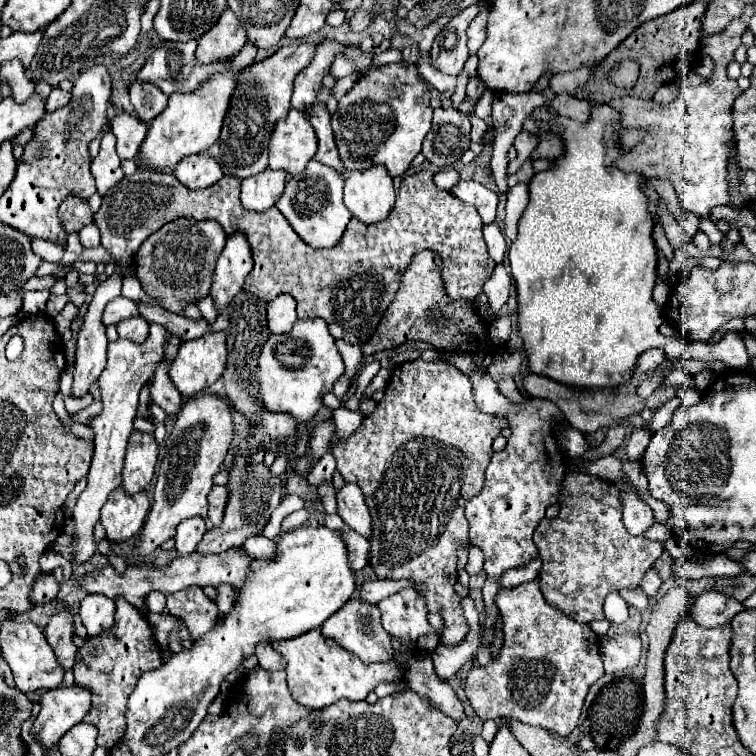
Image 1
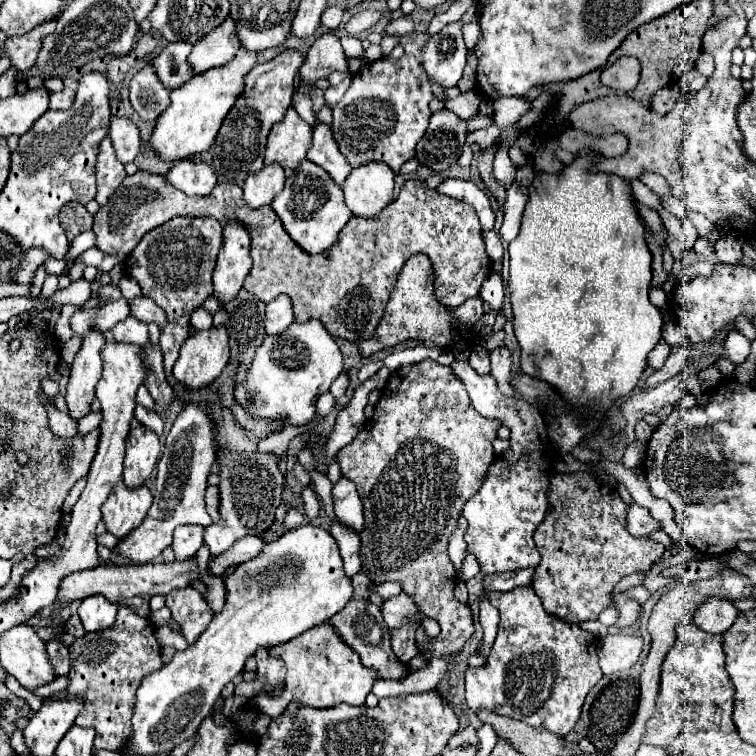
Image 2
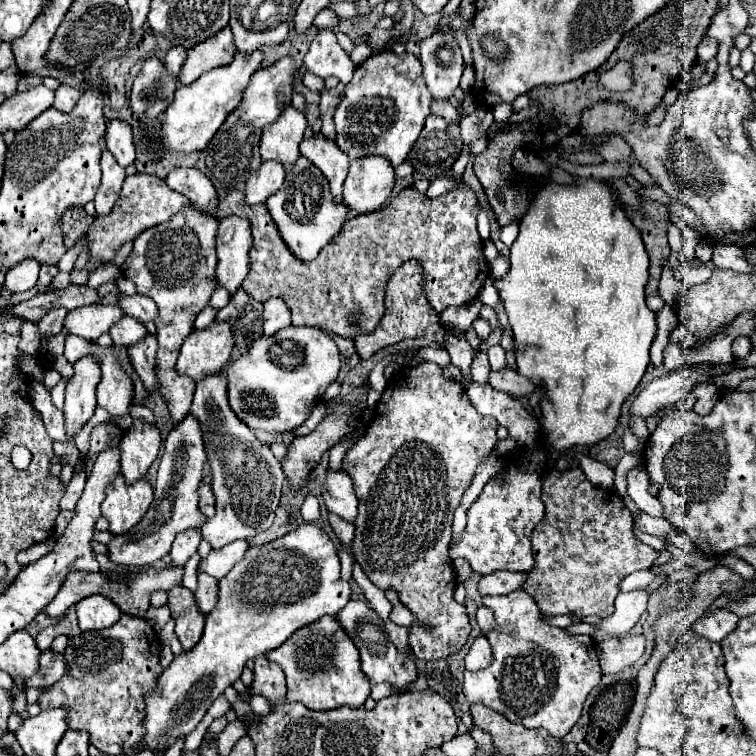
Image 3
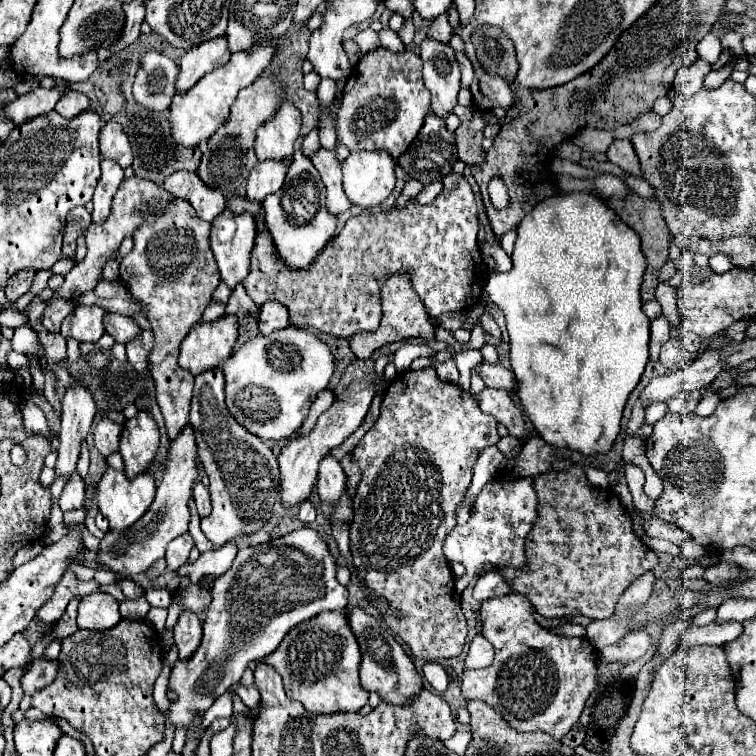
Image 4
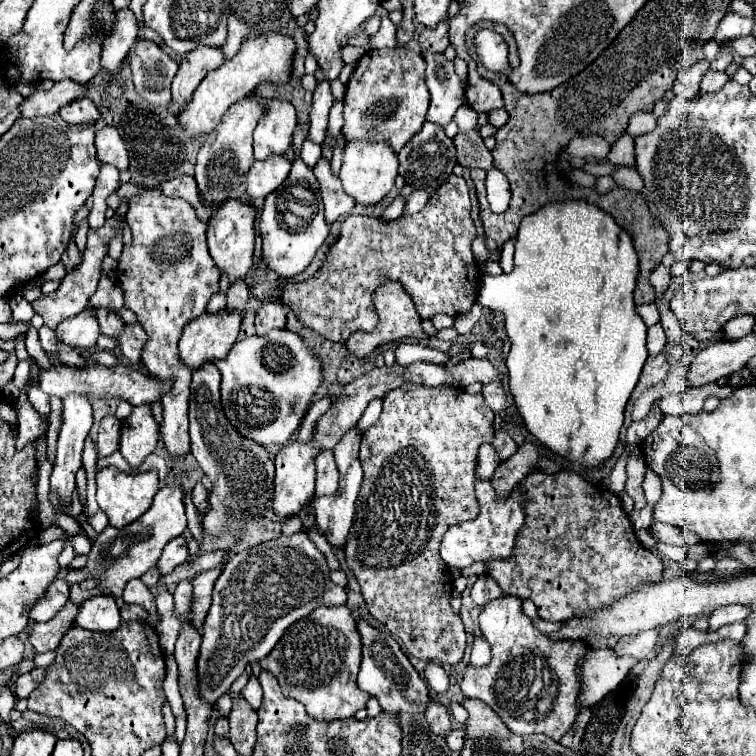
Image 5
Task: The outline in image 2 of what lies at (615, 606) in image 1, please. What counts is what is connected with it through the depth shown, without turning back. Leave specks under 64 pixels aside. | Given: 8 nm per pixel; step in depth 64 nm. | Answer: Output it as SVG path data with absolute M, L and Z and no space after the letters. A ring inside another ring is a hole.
M613 596L612 603L610 606L604 610L598 617L598 620L605 624L606 626L612 626L616 623L618 619L618 611L615 603L615 599Z

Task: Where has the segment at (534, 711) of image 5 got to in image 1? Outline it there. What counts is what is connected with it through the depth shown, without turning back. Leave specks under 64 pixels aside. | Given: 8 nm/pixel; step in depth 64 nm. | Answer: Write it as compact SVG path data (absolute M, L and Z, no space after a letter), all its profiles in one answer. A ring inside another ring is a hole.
M538 578L520 584L516 588L502 588L494 598L500 614L502 614L502 632L504 632L504 646L496 660L488 666L472 668L466 680L466 696L474 708L474 712L486 718L512 718L520 720L530 726L546 728L558 736L568 736L580 718L580 710L584 706L584 698L588 688L604 674L602 660L600 660L600 642L598 636L592 632L588 624L580 624L570 616L564 616L556 606L548 604L540 592Z

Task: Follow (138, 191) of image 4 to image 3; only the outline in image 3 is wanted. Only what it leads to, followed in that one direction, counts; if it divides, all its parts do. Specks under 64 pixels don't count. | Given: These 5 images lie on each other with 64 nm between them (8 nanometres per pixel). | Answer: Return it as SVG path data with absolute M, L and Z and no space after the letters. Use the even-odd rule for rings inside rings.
M134 174L134 176L126 176L124 186L120 190L120 198L116 200L114 208L110 214L106 216L98 216L94 218L94 224L88 230L88 238L90 238L90 256L92 260L88 262L88 266L80 272L72 272L72 284L86 284L88 282L88 272L92 268L98 266L98 262L108 262L110 258L114 258L114 254L128 242L134 242L138 234L142 234L144 230L158 226L160 222L166 222L168 216L178 214L182 208L186 206L194 206L190 200L184 200L184 196L180 196L178 192L172 192L162 178L158 176L148 176L148 174ZM52 308L46 316L42 316L36 322L36 328L40 330L42 336L56 336L56 334L60 334L60 328L62 328L66 314L68 314L66 308Z

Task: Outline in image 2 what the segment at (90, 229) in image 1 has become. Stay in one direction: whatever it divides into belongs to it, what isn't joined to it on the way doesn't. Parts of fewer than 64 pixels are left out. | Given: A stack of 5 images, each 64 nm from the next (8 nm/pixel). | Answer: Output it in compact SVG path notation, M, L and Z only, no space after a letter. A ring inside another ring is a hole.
M92 230L78 234L78 236L74 238L68 254L66 254L66 256L68 256L68 264L72 264L78 254L82 254L84 250L88 250L88 248L92 248L92 246L96 246L96 234L94 234Z

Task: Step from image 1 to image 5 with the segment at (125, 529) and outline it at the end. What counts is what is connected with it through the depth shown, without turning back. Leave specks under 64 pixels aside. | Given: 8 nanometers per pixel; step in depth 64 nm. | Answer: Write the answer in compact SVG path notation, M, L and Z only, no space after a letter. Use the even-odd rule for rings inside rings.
M108 466L108 468L98 470L96 484L98 484L96 500L98 500L100 510L108 516L108 520L114 528L124 528L128 524L132 524L134 520L138 520L152 506L152 498L158 492L158 474L156 472L124 474L124 472L116 470L114 466Z

